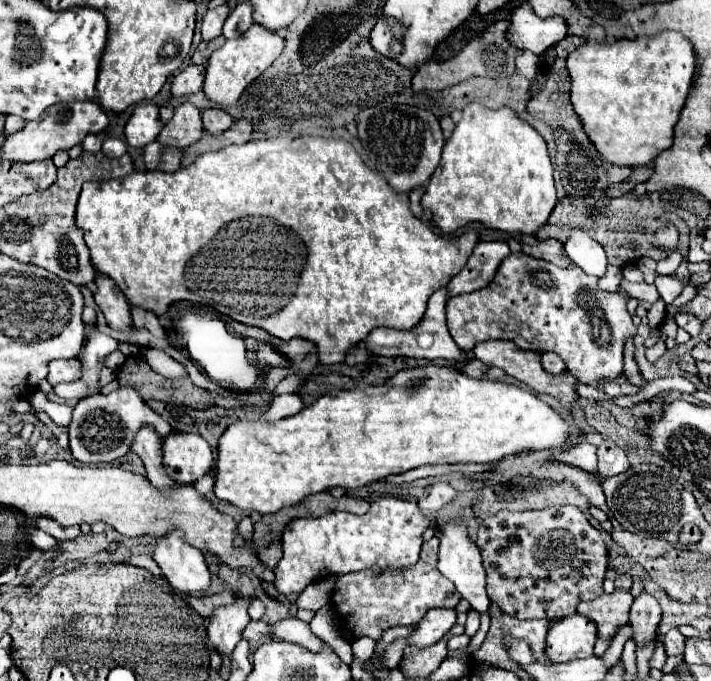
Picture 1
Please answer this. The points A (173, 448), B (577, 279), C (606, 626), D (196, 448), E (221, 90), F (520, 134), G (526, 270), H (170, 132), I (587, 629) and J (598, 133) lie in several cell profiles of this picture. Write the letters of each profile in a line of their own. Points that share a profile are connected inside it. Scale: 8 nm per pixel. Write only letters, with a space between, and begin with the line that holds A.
A D
B G
C
E
F
H
I
J

